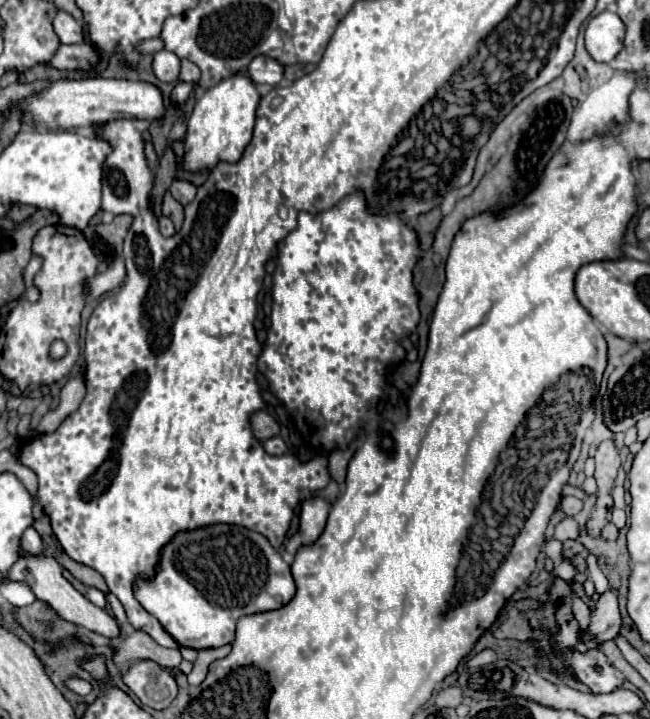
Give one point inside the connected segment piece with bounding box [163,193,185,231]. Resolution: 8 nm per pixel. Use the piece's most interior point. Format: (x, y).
(173, 209)

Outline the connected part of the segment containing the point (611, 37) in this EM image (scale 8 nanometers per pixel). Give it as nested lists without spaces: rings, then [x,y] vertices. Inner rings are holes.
[[[605,9],[595,15],[585,29],[585,47],[595,61],[611,63],[623,49],[625,25],[615,11]]]

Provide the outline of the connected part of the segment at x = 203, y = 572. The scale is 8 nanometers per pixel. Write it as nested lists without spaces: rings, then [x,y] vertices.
[[[211,525],[197,531],[177,533],[161,553],[155,579],[135,583],[135,597],[179,645],[191,649],[211,649],[233,643],[235,623],[239,617],[287,605],[295,597],[295,583],[289,565],[281,559],[281,555],[277,555],[263,535],[239,525]]]

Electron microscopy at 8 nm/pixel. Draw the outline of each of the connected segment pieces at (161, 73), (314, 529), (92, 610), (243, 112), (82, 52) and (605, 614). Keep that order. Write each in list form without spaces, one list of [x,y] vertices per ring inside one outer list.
[[[161,49],[161,51],[155,53],[153,71],[155,71],[157,79],[163,81],[163,83],[177,81],[179,71],[181,71],[181,59],[179,59],[175,53],[169,53],[169,51]]]
[[[313,497],[309,501],[303,503],[301,507],[301,531],[297,531],[285,545],[285,549],[295,555],[295,551],[303,545],[311,545],[313,541],[317,541],[317,537],[323,533],[325,523],[327,523],[327,515],[329,515],[329,503]]]
[[[21,555],[17,559],[17,563],[11,567],[9,575],[7,575],[11,581],[27,581],[31,587],[33,587],[33,593],[37,599],[49,603],[65,621],[71,621],[71,623],[77,623],[77,625],[83,625],[87,627],[89,631],[95,631],[99,635],[105,635],[105,637],[117,637],[119,635],[119,627],[117,623],[113,621],[113,617],[109,613],[105,613],[103,609],[95,607],[89,599],[85,599],[61,573],[61,565],[53,559],[53,557],[47,557],[47,555]]]
[[[233,75],[223,79],[215,87],[207,89],[195,103],[193,115],[187,121],[187,135],[183,139],[185,153],[181,157],[181,167],[185,171],[211,171],[221,161],[239,161],[241,153],[251,141],[255,127],[255,109],[261,95],[249,77]]]
[[[89,43],[81,45],[59,45],[51,59],[51,67],[55,69],[83,69],[89,71],[97,63],[97,51]]]
[[[607,591],[601,595],[593,607],[589,607],[591,623],[589,629],[579,629],[577,639],[577,651],[585,653],[589,649],[599,649],[601,643],[611,641],[619,635],[621,629],[621,613],[617,605],[617,591]]]

